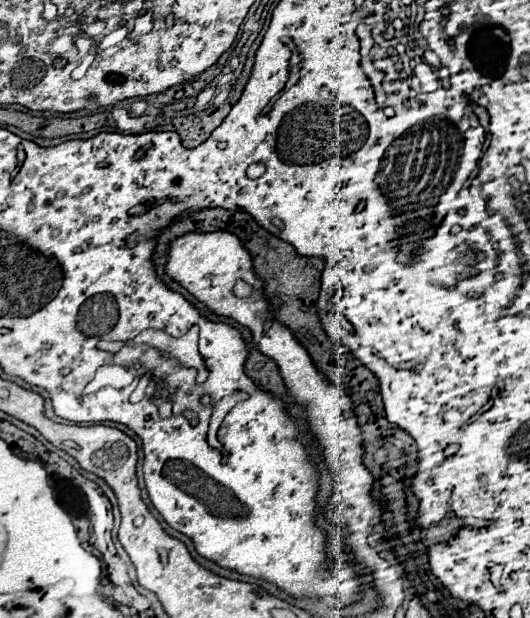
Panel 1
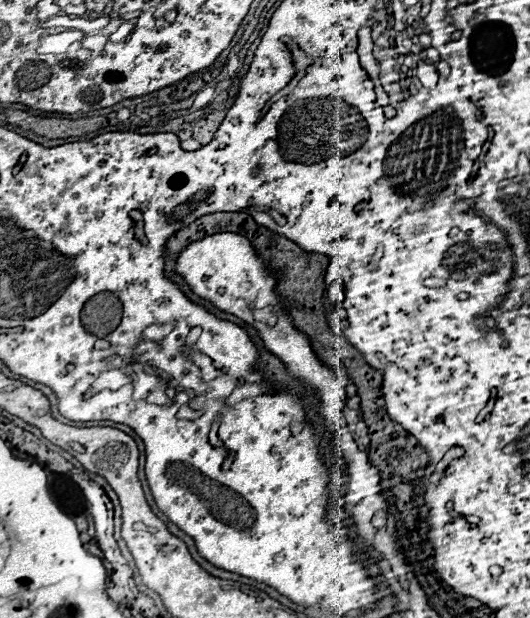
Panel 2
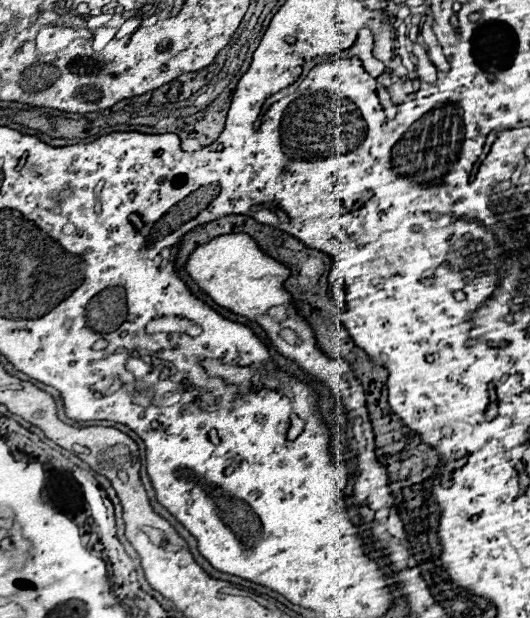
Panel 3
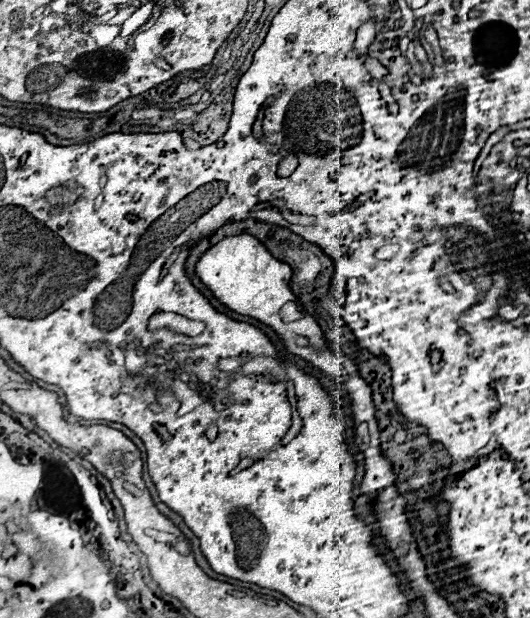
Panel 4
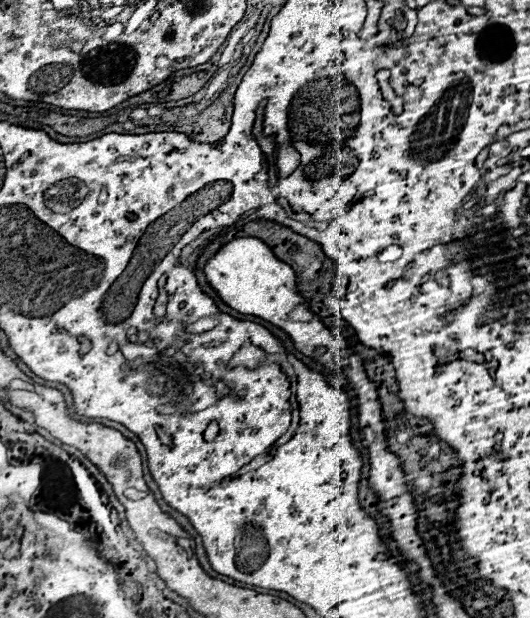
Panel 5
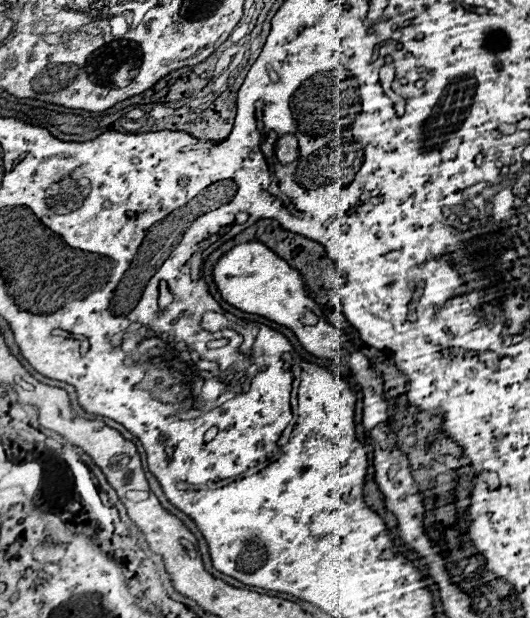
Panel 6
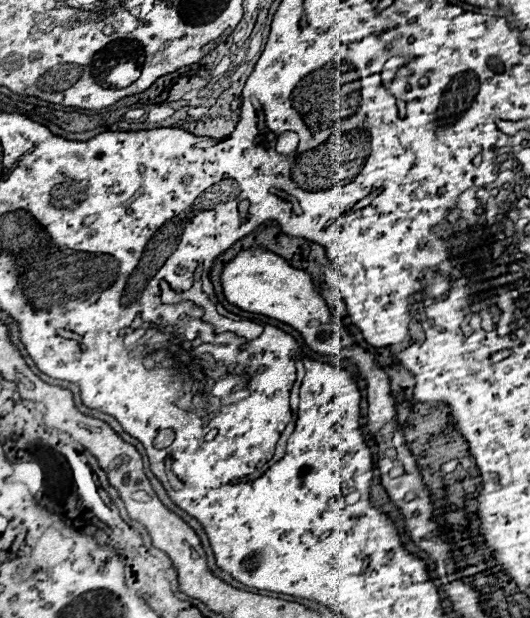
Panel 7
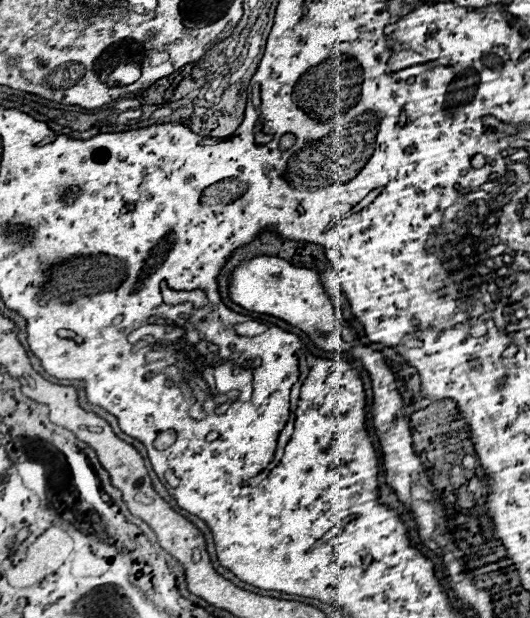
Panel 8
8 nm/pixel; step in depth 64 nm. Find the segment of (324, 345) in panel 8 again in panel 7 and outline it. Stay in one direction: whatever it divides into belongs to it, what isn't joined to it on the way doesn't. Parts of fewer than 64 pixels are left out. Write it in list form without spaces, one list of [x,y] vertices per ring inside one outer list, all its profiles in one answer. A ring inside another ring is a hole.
[[[248,248],[240,250],[228,264],[224,264],[220,274],[224,296],[230,304],[252,312],[252,314],[264,314],[268,318],[280,320],[284,324],[290,324],[294,330],[298,330],[308,344],[310,350],[318,354],[336,355],[342,350],[342,339],[347,337],[345,329],[331,322],[330,310],[326,302],[316,292],[310,274],[304,270],[292,268],[284,258],[278,258],[278,254],[270,254],[262,248]],[[310,320],[318,320],[320,326],[308,326]],[[338,328],[342,328],[339,333]],[[333,349],[333,350],[332,350]]]

